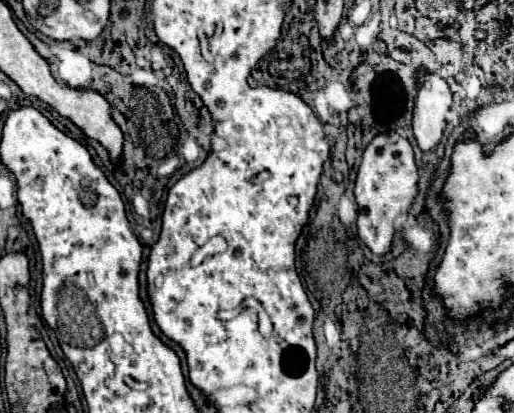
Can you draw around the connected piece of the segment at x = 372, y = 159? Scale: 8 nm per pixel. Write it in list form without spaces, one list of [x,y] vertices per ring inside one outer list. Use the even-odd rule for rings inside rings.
[[[397,132],[375,136],[363,152],[355,182],[355,198],[359,204],[359,238],[375,256],[385,256],[391,250],[395,236],[395,218],[411,210],[411,204],[417,194],[417,182],[419,170],[409,140],[405,136],[399,136]]]

